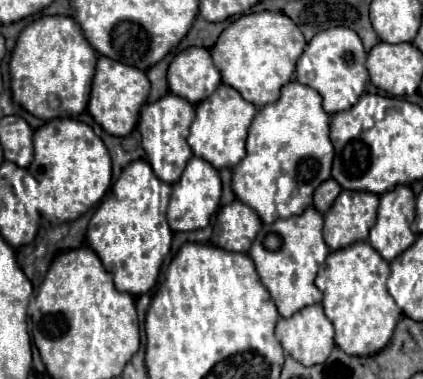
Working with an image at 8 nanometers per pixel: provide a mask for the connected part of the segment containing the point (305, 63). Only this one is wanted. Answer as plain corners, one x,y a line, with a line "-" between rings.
330,27
326,31
316,33
296,61
296,81
316,89
322,95
322,105
328,115
352,107
364,93
368,81
366,51
356,31
348,27

